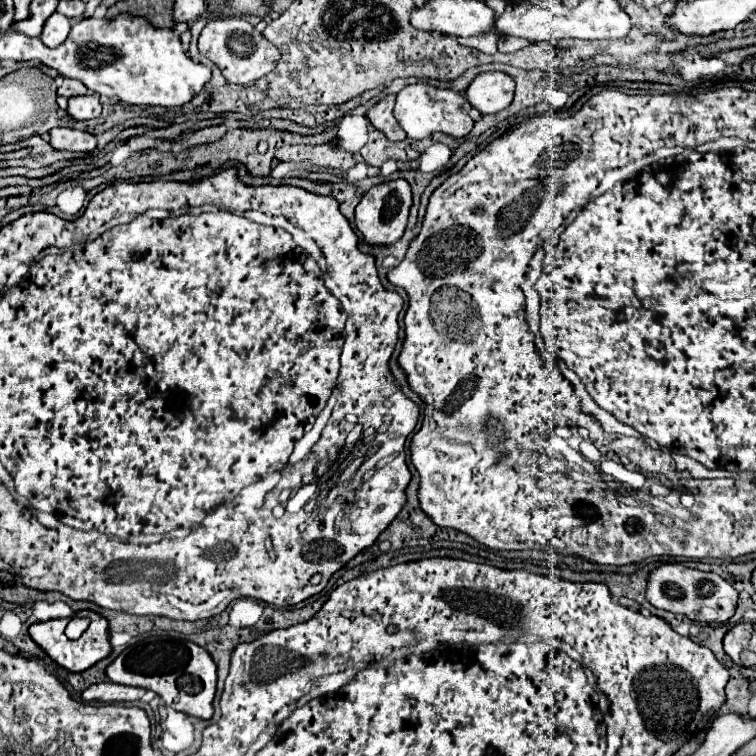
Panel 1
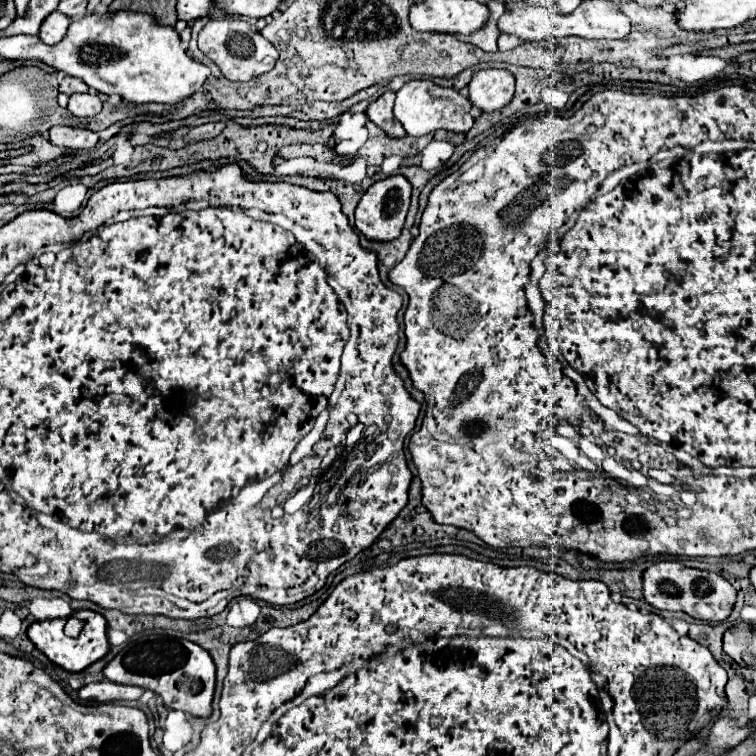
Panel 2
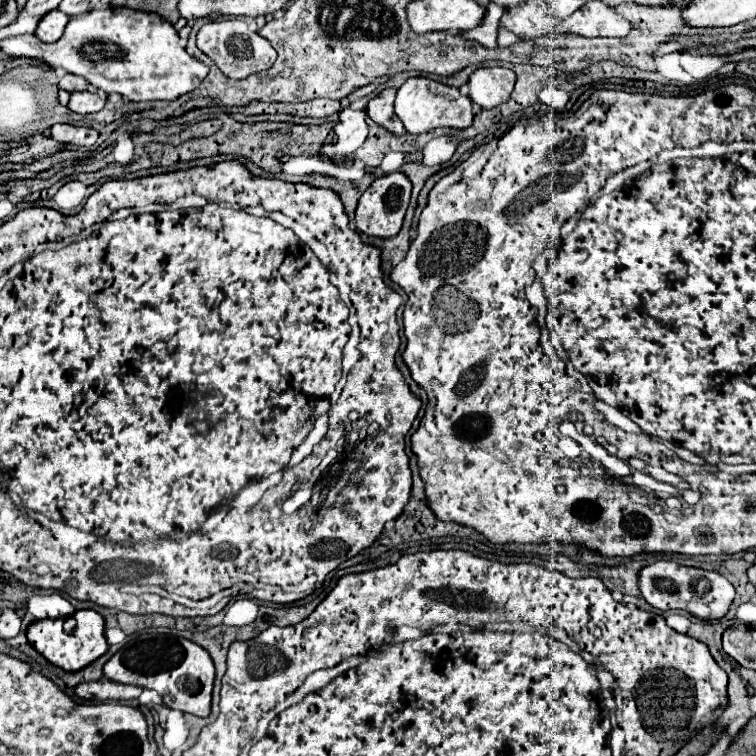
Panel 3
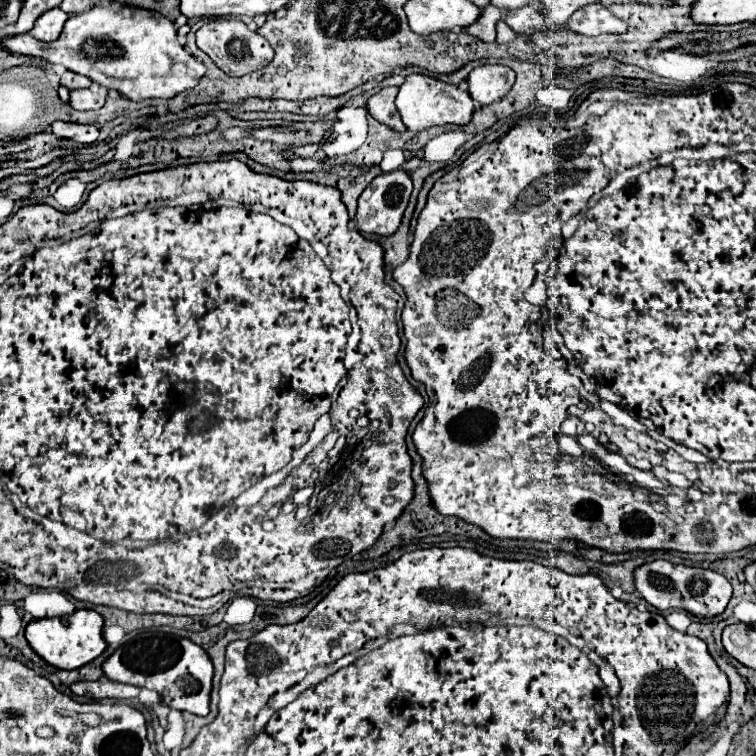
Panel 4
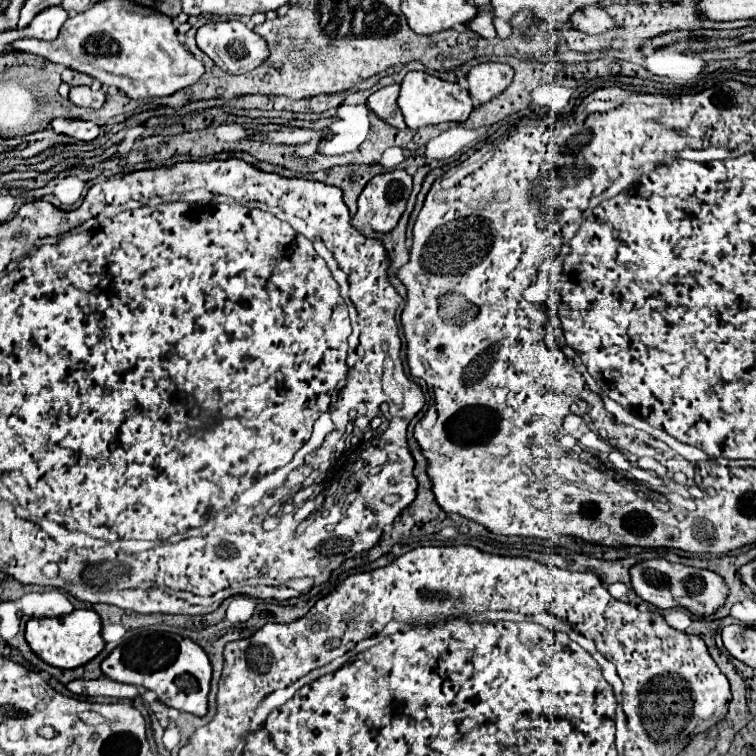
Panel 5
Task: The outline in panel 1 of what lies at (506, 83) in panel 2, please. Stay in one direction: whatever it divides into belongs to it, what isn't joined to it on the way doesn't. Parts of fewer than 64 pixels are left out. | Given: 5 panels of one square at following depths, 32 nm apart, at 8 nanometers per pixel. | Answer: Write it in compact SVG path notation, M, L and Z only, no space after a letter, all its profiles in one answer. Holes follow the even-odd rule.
M482 72L466 90L466 98L480 114L496 114L512 104L514 80L504 72Z

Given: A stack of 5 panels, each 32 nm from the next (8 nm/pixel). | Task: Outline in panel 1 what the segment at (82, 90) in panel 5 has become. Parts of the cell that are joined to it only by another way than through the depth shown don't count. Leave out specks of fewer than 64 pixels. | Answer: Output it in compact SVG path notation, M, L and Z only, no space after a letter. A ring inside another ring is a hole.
M88 94L88 96L76 96L68 100L68 114L74 120L90 120L90 118L98 118L102 110L100 98L96 94Z

